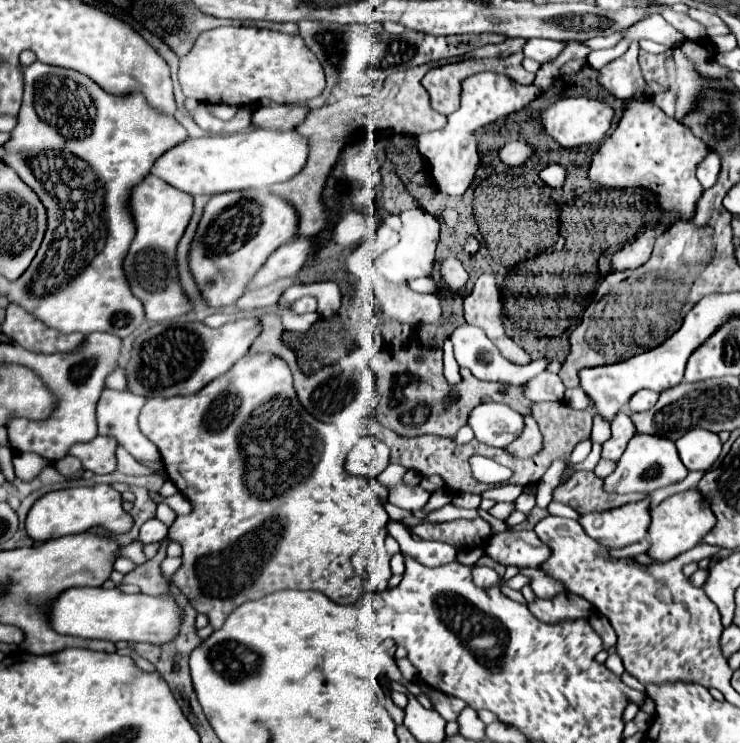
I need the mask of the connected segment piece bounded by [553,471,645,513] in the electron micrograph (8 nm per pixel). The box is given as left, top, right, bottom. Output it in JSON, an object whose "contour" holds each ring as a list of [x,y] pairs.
{"contour":[[[577,471],[567,483],[557,485],[553,491],[553,501],[571,505],[579,513],[607,511],[641,499],[645,499],[643,493],[629,493],[629,495],[607,493],[603,489],[603,479],[597,477],[595,471]]]}

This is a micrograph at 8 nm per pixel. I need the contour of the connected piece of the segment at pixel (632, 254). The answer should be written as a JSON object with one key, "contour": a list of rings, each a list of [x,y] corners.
{"contour":[[[651,99],[625,103],[617,129],[599,145],[599,151],[593,153],[589,179],[599,185],[645,187],[653,191],[661,215],[657,225],[647,227],[643,235],[611,257],[611,271],[641,267],[647,263],[653,243],[659,235],[663,235],[675,221],[689,221],[695,215],[699,201],[699,181],[695,177],[695,167],[705,153],[709,153],[707,145],[693,137],[685,125],[667,117],[665,111],[661,111]]]}

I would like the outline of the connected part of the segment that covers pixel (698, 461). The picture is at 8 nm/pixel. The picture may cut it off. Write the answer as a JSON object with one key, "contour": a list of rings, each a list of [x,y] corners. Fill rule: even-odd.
{"contour":[[[689,429],[689,433],[679,437],[675,445],[683,465],[695,471],[709,471],[721,453],[717,433],[709,433],[705,429]]]}

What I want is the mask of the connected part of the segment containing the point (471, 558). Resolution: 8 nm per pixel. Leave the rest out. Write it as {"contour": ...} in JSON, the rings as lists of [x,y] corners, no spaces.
{"contour":[[[478,547],[472,549],[471,551],[469,551],[469,553],[458,553],[456,561],[459,561],[464,565],[472,567],[483,555],[484,555],[484,549]]]}

